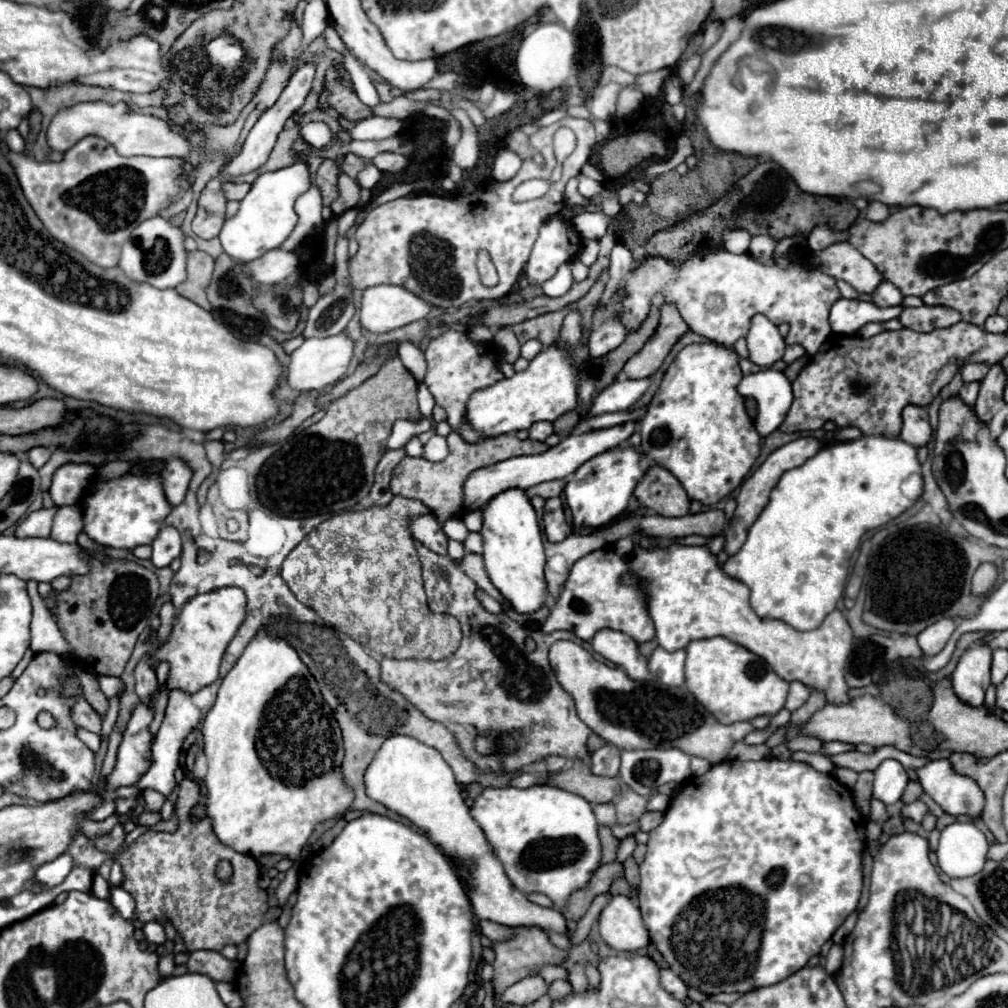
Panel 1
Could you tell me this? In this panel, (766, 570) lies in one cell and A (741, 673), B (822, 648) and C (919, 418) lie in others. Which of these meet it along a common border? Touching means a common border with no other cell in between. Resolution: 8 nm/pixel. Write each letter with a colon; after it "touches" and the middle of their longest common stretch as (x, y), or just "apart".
A: apart
B: touches (769, 617)
C: touches (906, 442)

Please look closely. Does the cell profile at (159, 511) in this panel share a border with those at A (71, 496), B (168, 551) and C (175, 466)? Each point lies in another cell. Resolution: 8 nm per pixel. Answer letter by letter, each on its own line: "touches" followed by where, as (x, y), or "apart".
A: touches (87, 491)
B: touches (156, 534)
C: touches (163, 491)

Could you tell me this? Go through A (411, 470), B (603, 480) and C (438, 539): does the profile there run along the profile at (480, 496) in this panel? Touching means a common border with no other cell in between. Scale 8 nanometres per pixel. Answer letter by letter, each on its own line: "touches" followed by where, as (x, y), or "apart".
A: touches (489, 465)
B: touches (593, 457)
C: apart

